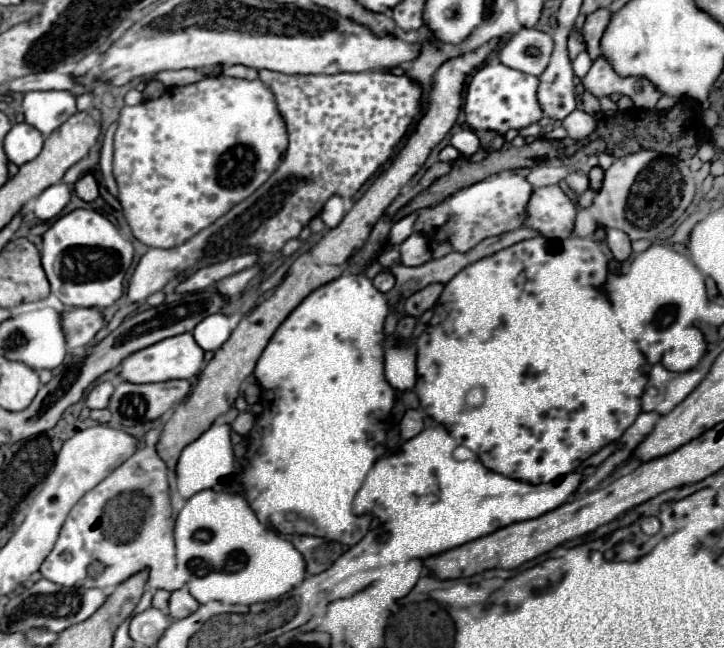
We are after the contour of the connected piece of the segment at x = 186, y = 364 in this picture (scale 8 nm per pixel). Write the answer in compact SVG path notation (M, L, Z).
M183 333L177 337L163 339L147 349L141 349L129 355L121 363L121 377L131 383L157 383L157 381L171 381L171 379L191 379L201 373L205 367L205 351L197 345L191 333Z

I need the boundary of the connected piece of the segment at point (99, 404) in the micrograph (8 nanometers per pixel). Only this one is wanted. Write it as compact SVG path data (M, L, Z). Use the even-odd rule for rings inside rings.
M103 381L103 383L95 385L87 395L87 407L89 409L105 409L109 405L113 391L115 391L115 385L111 381Z

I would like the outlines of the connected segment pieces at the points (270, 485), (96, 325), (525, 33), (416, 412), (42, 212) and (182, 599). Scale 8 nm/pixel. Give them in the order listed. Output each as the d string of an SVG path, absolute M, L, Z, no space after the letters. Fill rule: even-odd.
M363 273L359 275L341 275L339 279L315 289L275 331L271 337L269 345L261 353L257 367L255 367L255 377L263 387L263 413L257 417L255 427L243 437L245 439L245 459L243 459L243 471L237 471L237 481L241 483L241 493L249 501L249 507L253 507L257 519L261 519L263 525L269 525L277 529L283 535L321 535L339 543L355 545L367 531L373 521L373 515L353 515L353 497L361 489L361 483L365 481L369 469L377 459L387 455L387 445L385 445L385 423L389 419L389 413L395 403L395 389L387 383L385 371L383 371L383 347L385 347L385 333L383 333L383 323L389 313L389 303L381 291L377 291ZM345 459L359 459L359 469L345 469Z
M75 309L63 313L63 327L67 335L67 345L71 349L87 345L103 325L105 319L99 309Z
M521 29L501 47L499 59L507 67L539 77L549 65L551 53L553 53L553 37L549 33L537 29ZM531 47L537 49L535 55L529 53Z
M409 409L407 413L405 413L405 417L401 419L401 437L403 437L403 441L409 441L409 439L413 439L415 435L419 435L421 431L423 431L423 427L425 427L425 415L423 415L423 411L421 409Z
M57 183L47 187L33 201L33 213L39 221L51 221L53 217L61 215L61 211L69 201L71 201L71 189L65 183Z
M177 589L169 599L169 617L185 619L185 615L191 615L193 611L197 611L197 607L199 603L189 595L187 589Z

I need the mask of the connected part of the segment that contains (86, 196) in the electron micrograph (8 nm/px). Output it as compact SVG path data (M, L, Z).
M93 173L85 175L83 179L79 179L79 181L75 183L75 191L77 191L77 195L79 195L83 201L87 201L87 203L95 201L95 199L99 197L99 181L97 181L97 177L95 177Z

